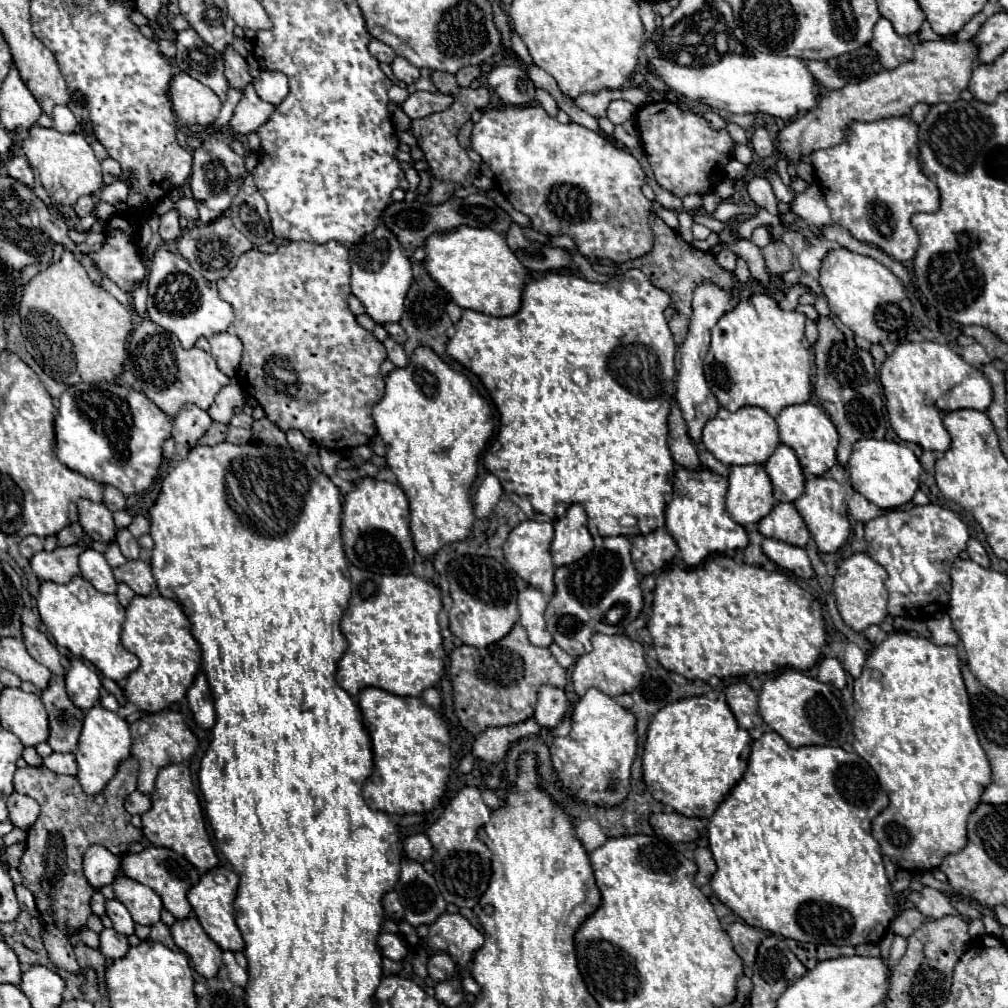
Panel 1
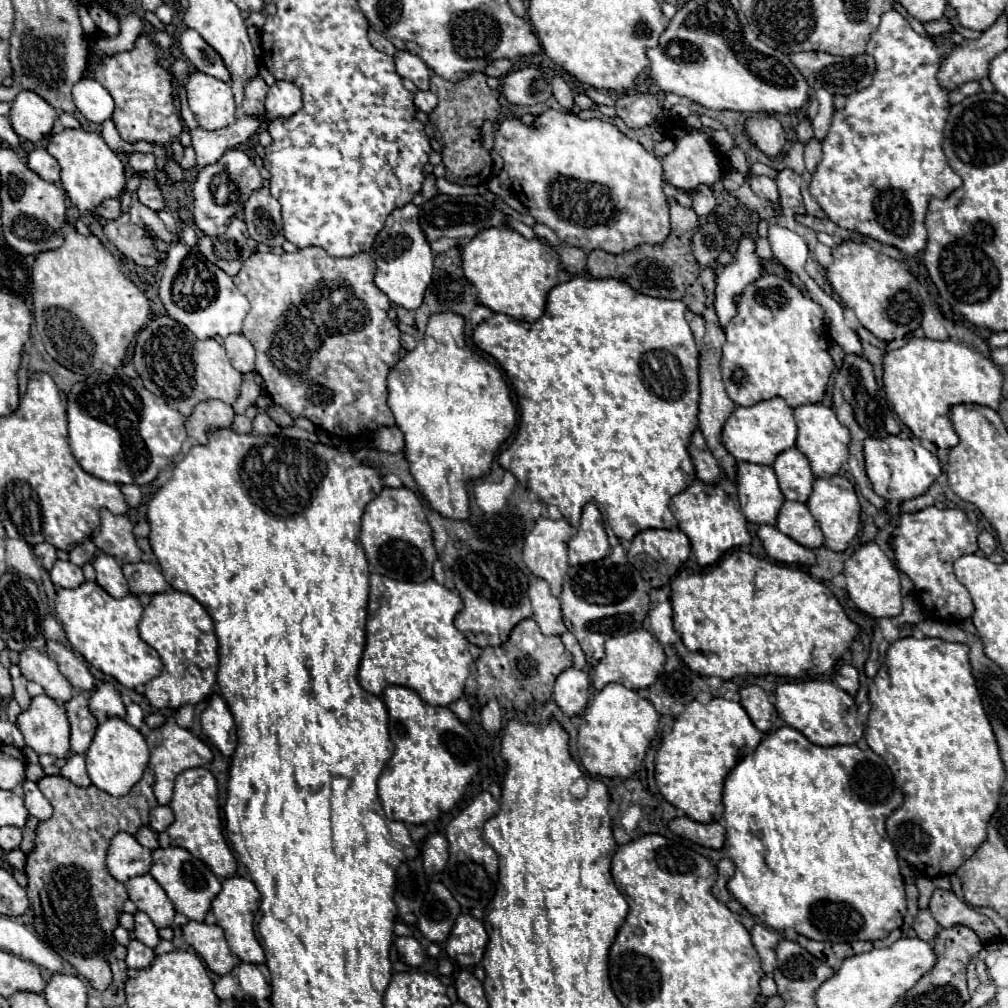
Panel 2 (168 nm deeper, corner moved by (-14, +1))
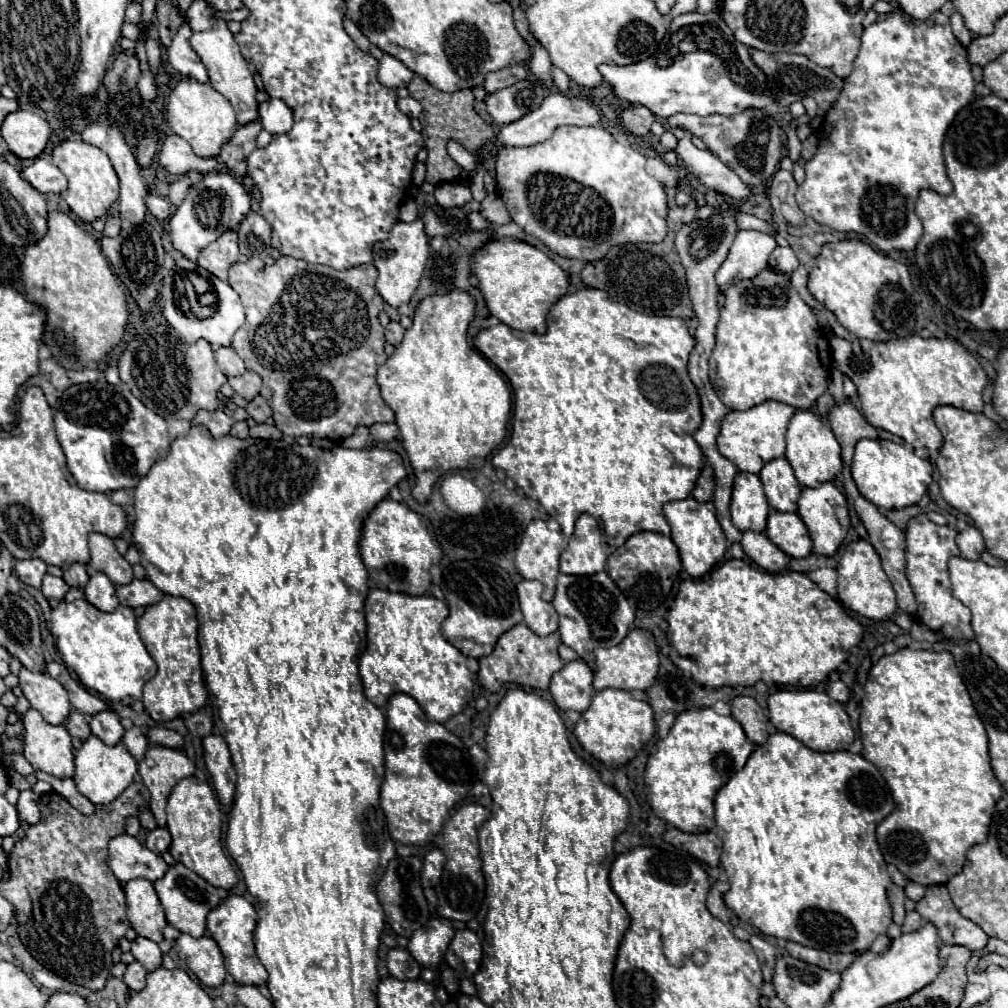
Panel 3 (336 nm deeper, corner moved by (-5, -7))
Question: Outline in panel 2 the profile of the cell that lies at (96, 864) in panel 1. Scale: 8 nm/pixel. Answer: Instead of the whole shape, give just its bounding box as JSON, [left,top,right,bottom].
[106,833,150,883]

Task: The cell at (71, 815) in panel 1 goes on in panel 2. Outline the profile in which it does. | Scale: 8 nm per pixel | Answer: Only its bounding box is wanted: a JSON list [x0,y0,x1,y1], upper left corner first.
[26,767,156,989]

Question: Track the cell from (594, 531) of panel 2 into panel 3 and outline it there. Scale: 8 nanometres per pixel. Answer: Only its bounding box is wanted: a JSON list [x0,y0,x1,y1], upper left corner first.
[561,513,607,575]

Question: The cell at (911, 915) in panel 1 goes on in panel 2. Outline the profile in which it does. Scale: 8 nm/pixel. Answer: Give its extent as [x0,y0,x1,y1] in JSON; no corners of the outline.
[912,909,940,943]

